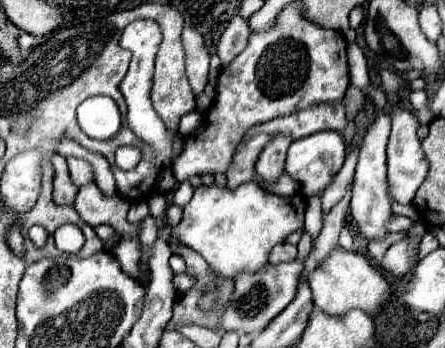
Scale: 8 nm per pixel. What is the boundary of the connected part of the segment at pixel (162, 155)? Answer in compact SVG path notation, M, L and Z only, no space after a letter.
M135 20L131 22L125 30L123 36L119 38L119 46L125 50L133 52L129 70L125 74L125 78L119 82L119 90L125 96L125 102L129 106L129 128L135 130L137 136L143 138L143 142L151 144L155 148L155 164L158 169L164 169L171 164L171 142L173 136L169 130L165 130L163 120L157 116L157 112L151 106L151 86L153 86L153 62L155 62L155 54L159 50L161 44L161 30L157 26L157 22L151 20Z

